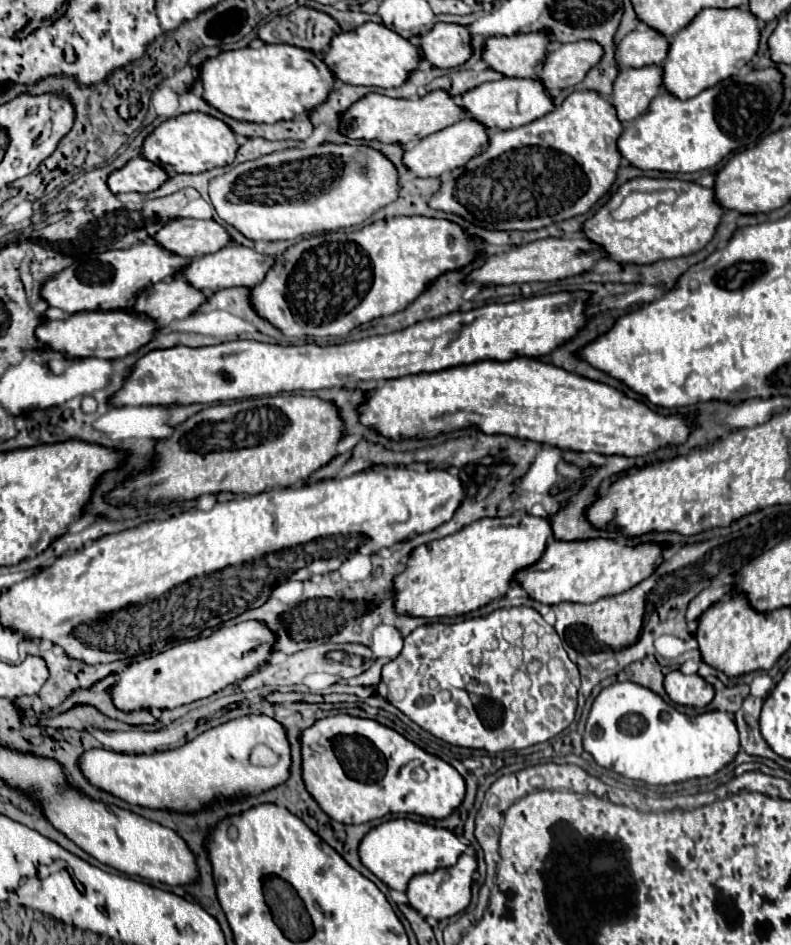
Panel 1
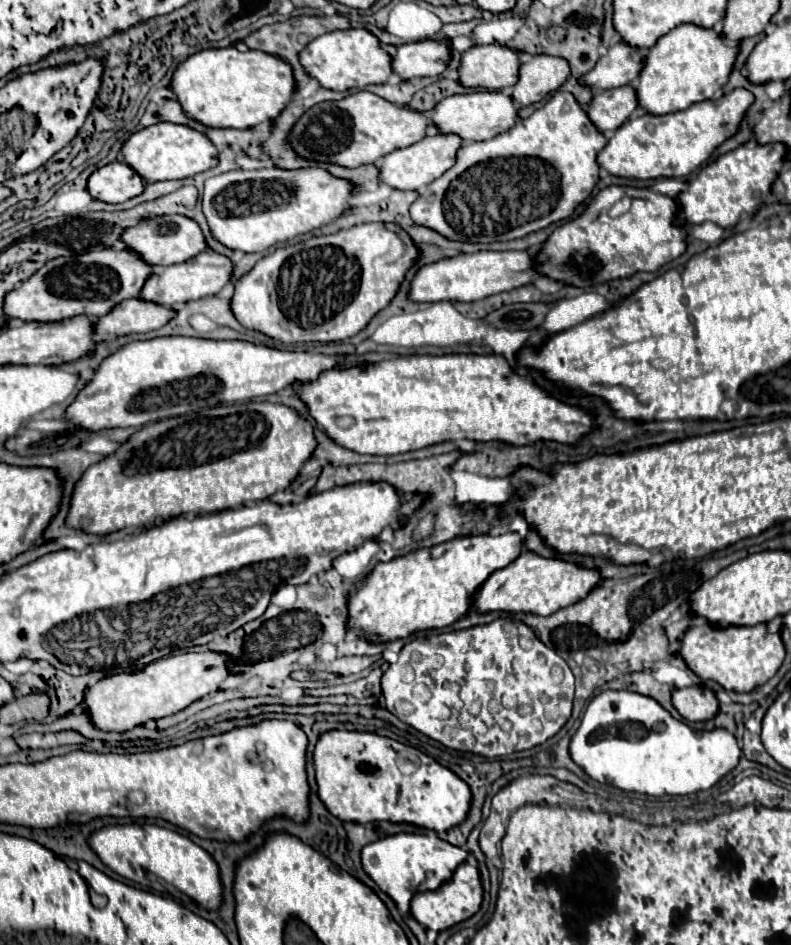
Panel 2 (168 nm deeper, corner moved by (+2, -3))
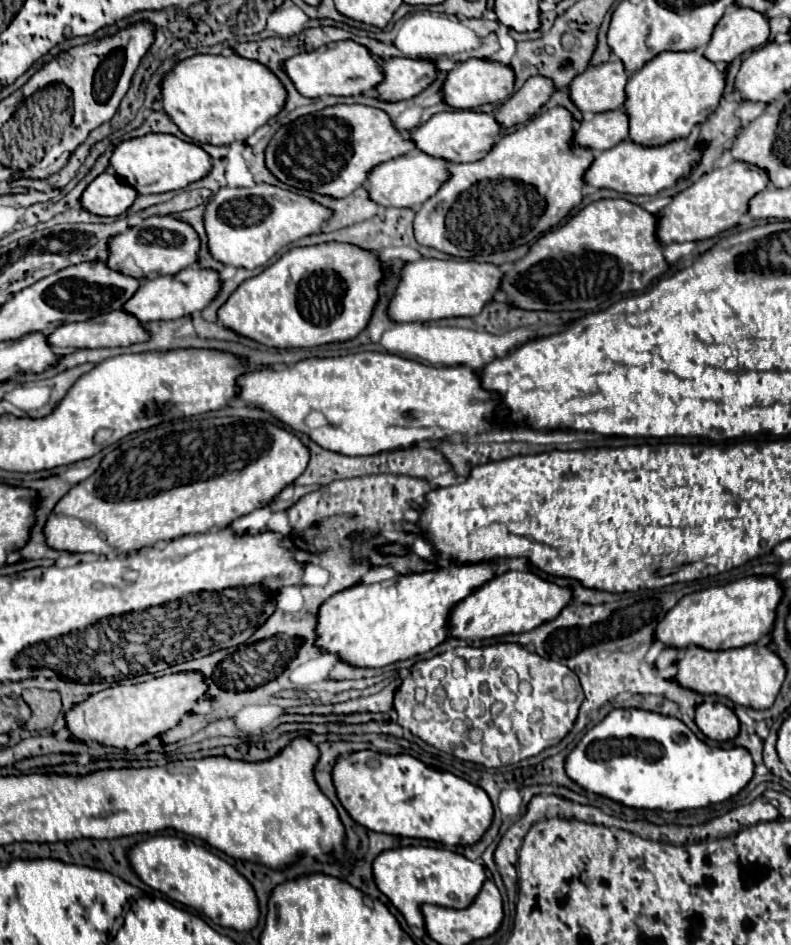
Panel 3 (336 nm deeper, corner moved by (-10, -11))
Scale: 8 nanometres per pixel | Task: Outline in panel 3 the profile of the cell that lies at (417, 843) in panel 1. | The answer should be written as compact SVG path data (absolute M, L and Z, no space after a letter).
M409 846L381 852L373 864L373 876L377 888L391 900L391 904L403 914L411 928L423 928L421 914L423 904L435 904L443 908L469 908L485 882L485 868L479 862L471 862L451 850L431 846Z

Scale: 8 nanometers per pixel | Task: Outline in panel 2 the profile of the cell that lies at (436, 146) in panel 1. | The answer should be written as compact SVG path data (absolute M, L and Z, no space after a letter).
M437 132L433 136L429 134L413 146L399 148L387 154L379 164L381 180L397 190L419 190L421 186L431 184L431 180L437 180L443 172L447 172L455 164L455 156L461 146L463 140L459 140L459 136L443 136L443 132Z

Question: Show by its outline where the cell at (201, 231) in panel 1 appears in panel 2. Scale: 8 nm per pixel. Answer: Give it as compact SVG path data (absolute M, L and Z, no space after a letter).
M153 216L147 220L141 220L137 226L127 228L123 232L123 240L129 244L131 250L135 250L145 262L157 266L169 266L169 264L179 264L185 262L199 252L207 250L207 242L203 238L203 232L199 224L187 216Z

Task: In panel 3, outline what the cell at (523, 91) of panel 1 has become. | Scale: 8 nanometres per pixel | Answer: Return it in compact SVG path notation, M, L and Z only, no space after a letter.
M451 110L451 112L435 114L425 124L415 128L409 138L421 152L453 164L453 162L481 160L493 146L491 134L499 134L499 132L501 132L501 126L491 114L471 112L471 110Z

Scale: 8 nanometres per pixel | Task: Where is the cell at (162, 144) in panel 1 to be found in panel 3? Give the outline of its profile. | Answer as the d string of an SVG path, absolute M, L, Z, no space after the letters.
M145 134L139 138L123 140L109 158L109 168L125 180L139 194L157 194L181 190L187 184L203 178L211 170L211 156L197 144L189 144L171 134Z

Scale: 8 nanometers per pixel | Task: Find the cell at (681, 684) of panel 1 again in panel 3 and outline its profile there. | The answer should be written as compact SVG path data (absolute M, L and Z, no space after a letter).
M703 702L697 706L695 724L707 738L717 742L733 740L739 734L739 720L735 712L721 702Z

